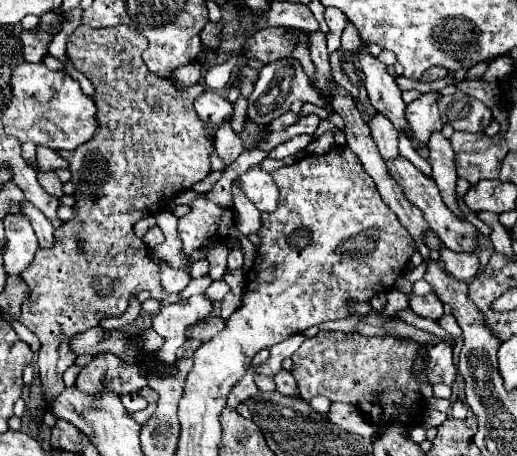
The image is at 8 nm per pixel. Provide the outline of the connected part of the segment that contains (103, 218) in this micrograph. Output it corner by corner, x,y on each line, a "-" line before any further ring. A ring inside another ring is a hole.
80,26
70,38
68,38
68,58
74,64
76,70
80,70
92,84
94,84
94,102
98,106
98,132
96,136
82,144
80,148
68,152
60,150
58,154
68,162
68,170
72,172
72,184
76,186
74,198
74,218
64,222
60,228
54,230
54,246
42,248
36,252
36,260
30,264
30,268
24,272
24,282
30,286
32,294
22,304
22,318
20,322
32,330
42,348
38,352
38,370
40,370
40,382
42,382
42,398
44,406
36,412
28,410
26,414
32,416
32,422
42,426
42,416
48,412
48,404
60,396
64,390
62,374
74,364
76,354
68,348
68,336
88,330
96,324
100,324
104,318
110,316
122,316
126,308
130,306
130,298
148,290
152,298
164,300
166,294
160,288
160,266
152,260
150,248
140,240
132,226
146,216
152,216
154,212
166,208
168,200
180,192
188,190
192,184
204,180
210,172
210,156
214,152
214,134
216,126
204,122
192,102
194,98
206,90
202,84
192,86
190,90
184,90
180,94
170,80
164,80
160,76
154,76
148,72
142,52
148,48
148,40
130,26
112,26
112,28
88,28
-
106,276
112,280
110,296
100,296
94,288
94,280

